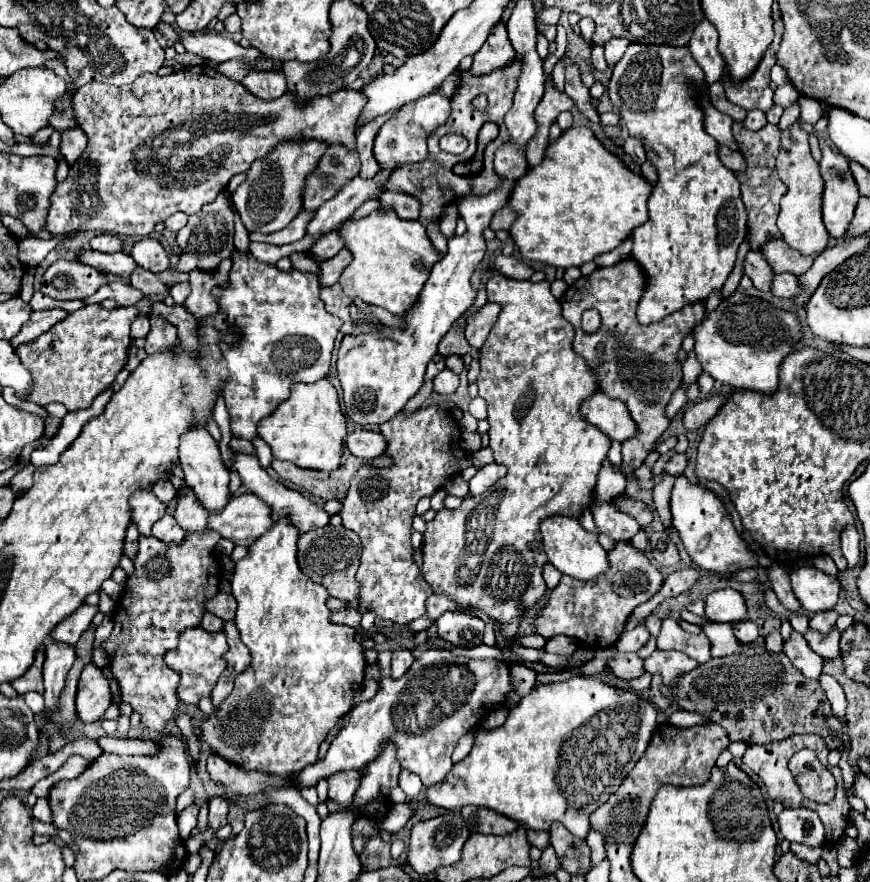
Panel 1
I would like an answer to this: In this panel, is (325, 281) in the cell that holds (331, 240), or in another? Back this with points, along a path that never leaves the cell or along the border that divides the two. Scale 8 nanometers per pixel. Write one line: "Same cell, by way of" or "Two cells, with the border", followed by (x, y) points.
Two cells, with the border (320, 263), (323, 263), (324, 261), (329, 261), (332, 257), (335, 257), (344, 248)

